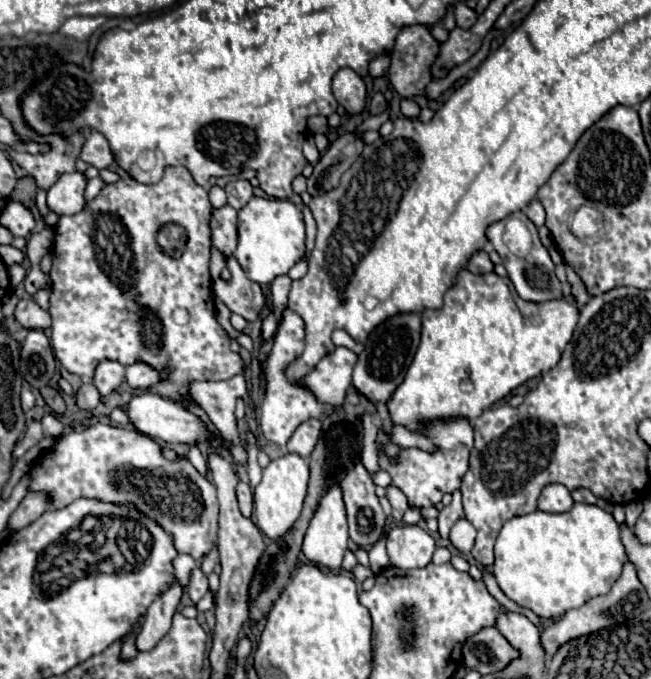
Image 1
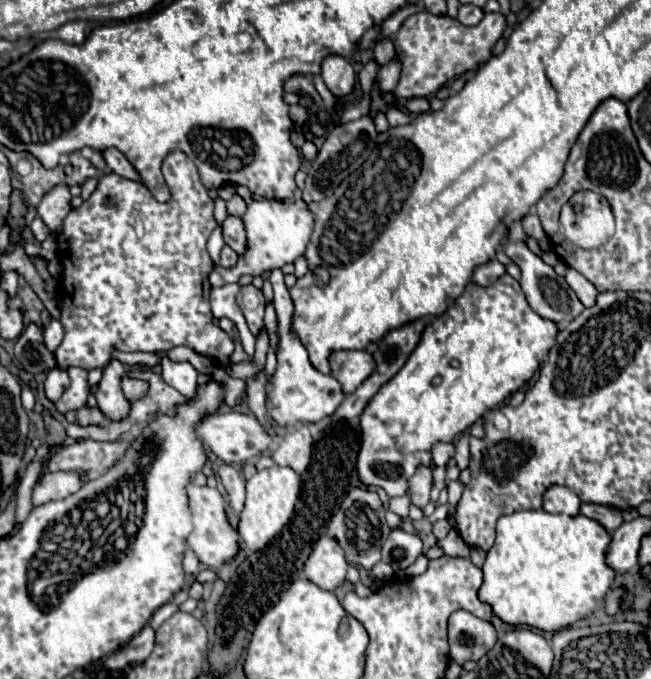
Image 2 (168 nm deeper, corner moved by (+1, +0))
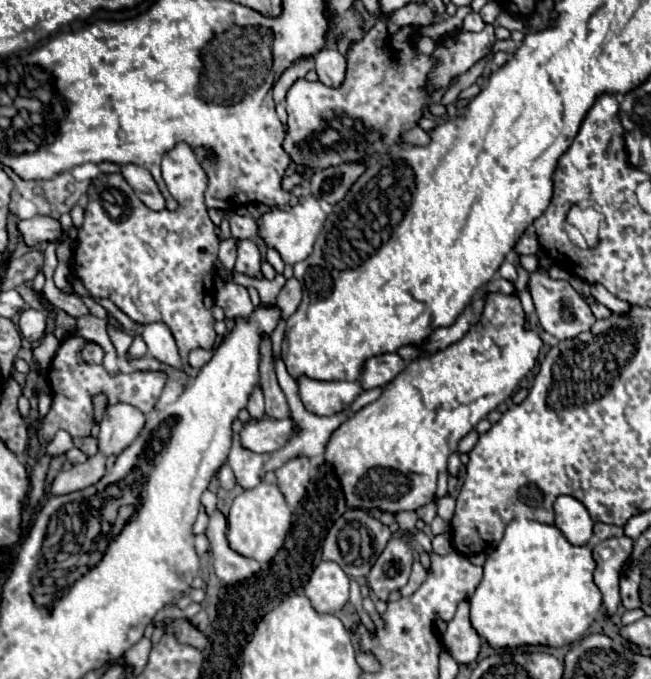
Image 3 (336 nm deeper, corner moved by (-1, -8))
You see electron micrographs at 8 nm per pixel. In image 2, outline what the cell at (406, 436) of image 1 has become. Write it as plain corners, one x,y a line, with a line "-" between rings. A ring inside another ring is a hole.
434,444
432,448
432,460
436,466
444,466
454,456
454,444

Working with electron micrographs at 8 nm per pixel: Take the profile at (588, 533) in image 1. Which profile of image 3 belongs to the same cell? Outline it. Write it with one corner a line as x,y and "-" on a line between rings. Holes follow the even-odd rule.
516,518
506,526
498,548
486,556
484,574
470,598
470,624
490,648
550,646
562,648
578,642
602,610
602,594
592,580
596,562
588,546
572,546
556,526

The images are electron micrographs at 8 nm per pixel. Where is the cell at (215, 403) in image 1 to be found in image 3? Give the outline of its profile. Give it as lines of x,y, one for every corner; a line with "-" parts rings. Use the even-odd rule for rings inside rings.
162,322
146,324
142,330
142,336
144,336
144,342
148,344
148,354
152,354
154,358
158,358
174,368
182,368
176,340
174,340
170,328
166,328
166,324
162,324

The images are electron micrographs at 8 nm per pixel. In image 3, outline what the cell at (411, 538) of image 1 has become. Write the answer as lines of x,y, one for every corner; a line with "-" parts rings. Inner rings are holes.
392,538
366,576
372,592
380,600
386,600
392,590
402,588
410,578
412,560
414,556
408,544
402,538

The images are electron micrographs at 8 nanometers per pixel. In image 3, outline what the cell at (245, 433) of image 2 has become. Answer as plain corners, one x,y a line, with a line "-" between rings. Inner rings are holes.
290,416
282,420
252,420
242,428
242,446
258,454
274,452
282,448
296,430
298,426
290,420

